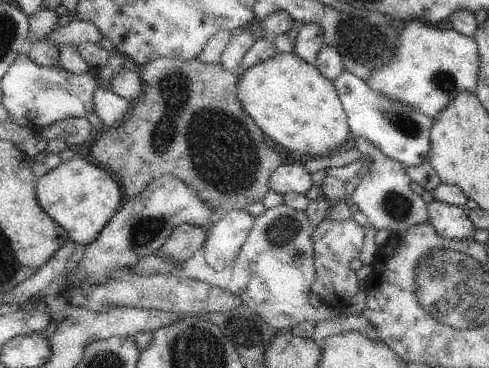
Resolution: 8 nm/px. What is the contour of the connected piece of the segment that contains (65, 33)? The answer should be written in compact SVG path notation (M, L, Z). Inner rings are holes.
M73 18L65 27L57 26L56 29L44 39L54 42L56 46L65 44L77 47L85 42L100 43L102 38L102 33L93 22Z

